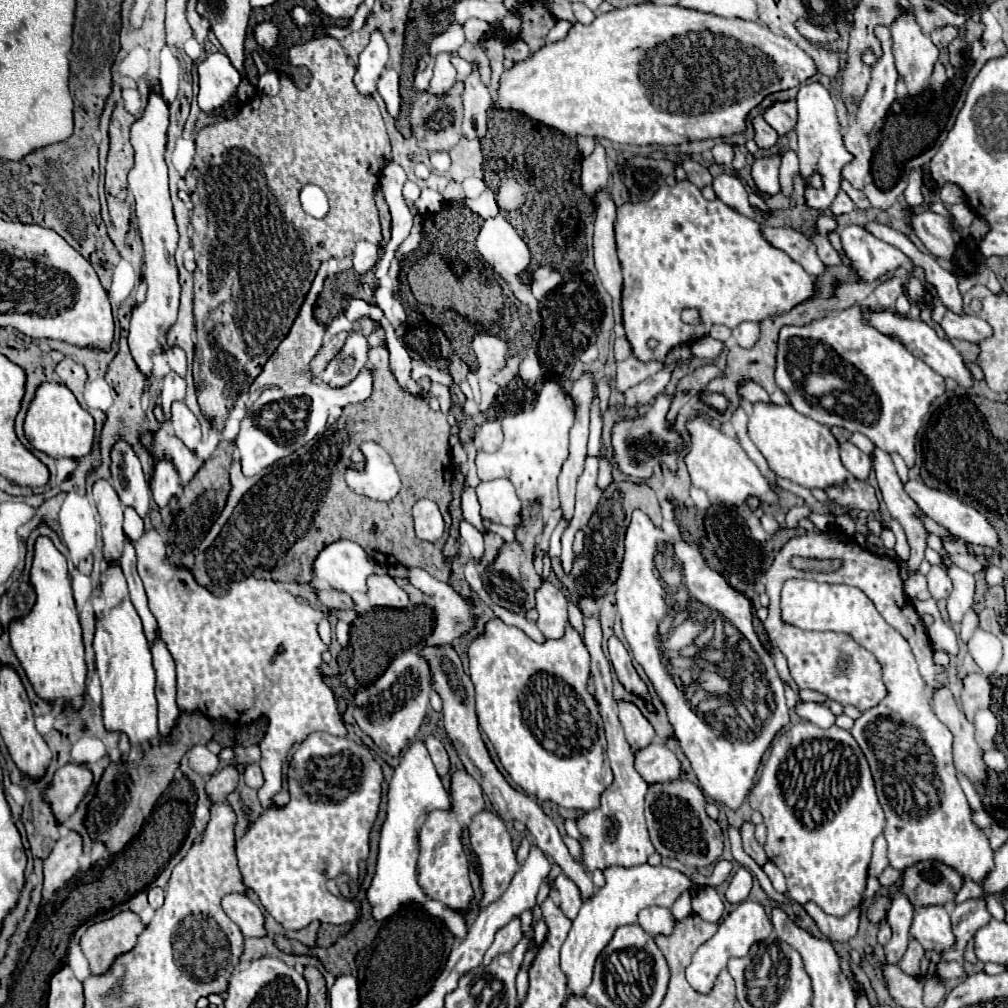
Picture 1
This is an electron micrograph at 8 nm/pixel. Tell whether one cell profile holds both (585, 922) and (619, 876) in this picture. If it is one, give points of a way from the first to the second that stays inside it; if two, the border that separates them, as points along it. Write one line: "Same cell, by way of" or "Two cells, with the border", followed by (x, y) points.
Same cell, by way of (589, 919)

